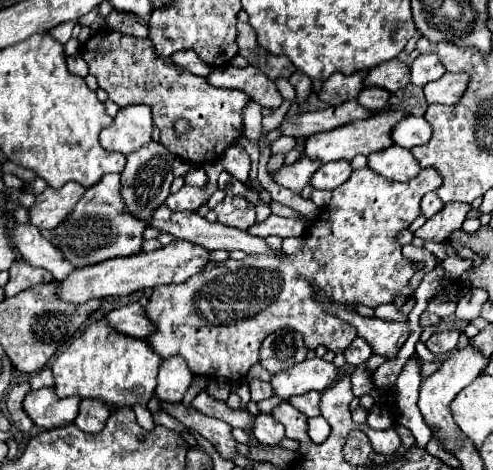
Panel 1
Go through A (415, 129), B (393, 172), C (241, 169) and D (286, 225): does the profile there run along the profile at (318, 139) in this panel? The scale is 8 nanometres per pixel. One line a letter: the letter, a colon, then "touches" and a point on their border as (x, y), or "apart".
A: touches (394, 127)
B: touches (380, 150)
C: apart
D: apart

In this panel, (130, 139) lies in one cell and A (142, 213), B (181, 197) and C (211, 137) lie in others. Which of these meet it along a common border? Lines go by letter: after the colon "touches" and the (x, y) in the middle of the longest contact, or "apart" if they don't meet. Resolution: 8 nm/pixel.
A: touches (139, 148)
B: apart
C: touches (143, 104)

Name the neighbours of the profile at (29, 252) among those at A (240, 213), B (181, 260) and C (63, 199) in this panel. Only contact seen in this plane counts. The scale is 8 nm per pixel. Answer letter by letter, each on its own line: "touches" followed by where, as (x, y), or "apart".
A: apart
B: touches (68, 276)
C: touches (35, 226)

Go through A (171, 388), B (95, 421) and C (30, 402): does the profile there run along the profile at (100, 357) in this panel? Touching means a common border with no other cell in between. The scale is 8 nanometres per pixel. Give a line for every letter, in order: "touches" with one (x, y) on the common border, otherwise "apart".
A: touches (156, 376)
B: touches (98, 400)
C: touches (65, 397)

